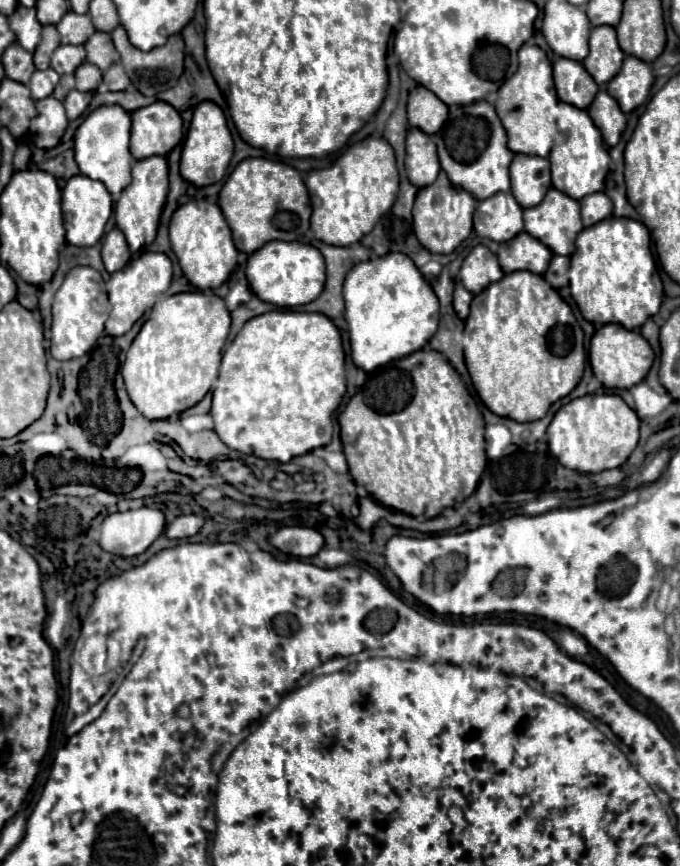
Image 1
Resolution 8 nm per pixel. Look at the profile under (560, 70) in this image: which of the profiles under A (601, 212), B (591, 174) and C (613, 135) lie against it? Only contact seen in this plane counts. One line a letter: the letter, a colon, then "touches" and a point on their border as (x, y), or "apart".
A: apart
B: touches (573, 105)
C: touches (593, 98)

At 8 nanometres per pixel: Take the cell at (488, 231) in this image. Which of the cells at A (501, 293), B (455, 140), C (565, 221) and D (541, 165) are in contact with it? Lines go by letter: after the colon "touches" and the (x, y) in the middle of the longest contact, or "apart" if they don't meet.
A: apart
B: touches (493, 194)
C: touches (523, 218)
D: touches (516, 199)

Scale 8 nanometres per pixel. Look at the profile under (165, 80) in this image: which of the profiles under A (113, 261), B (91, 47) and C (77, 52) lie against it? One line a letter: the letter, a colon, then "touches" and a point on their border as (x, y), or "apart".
A: apart
B: touches (114, 46)
C: apart

